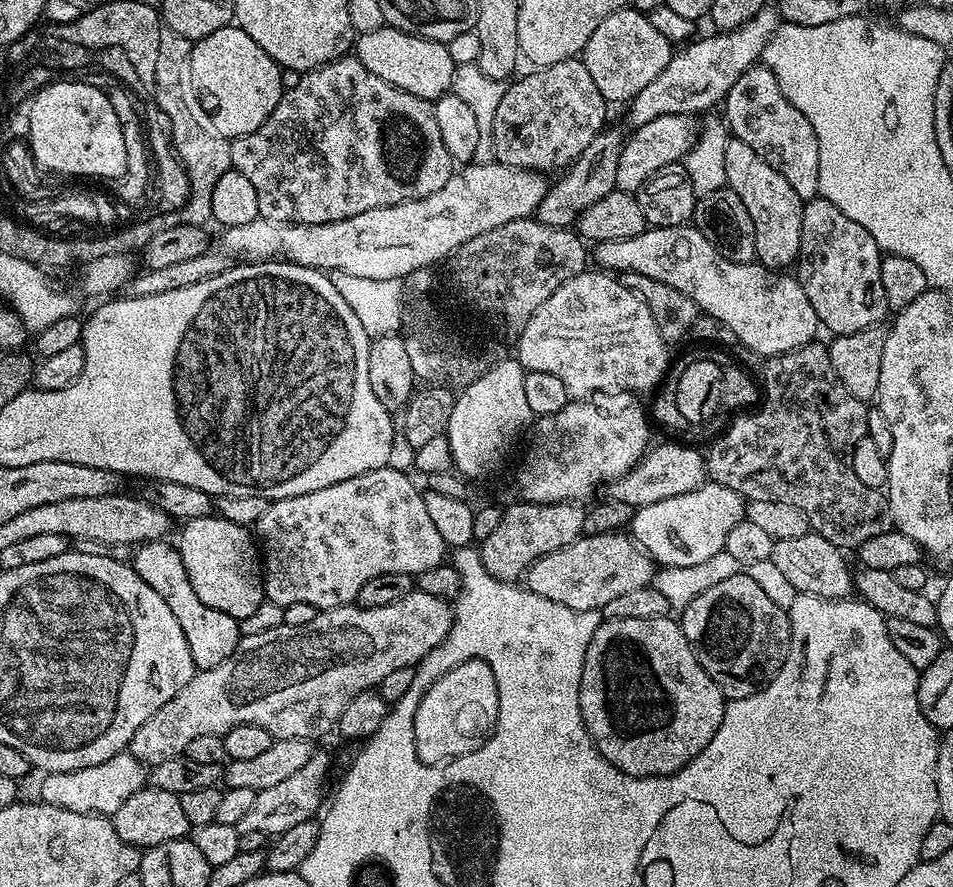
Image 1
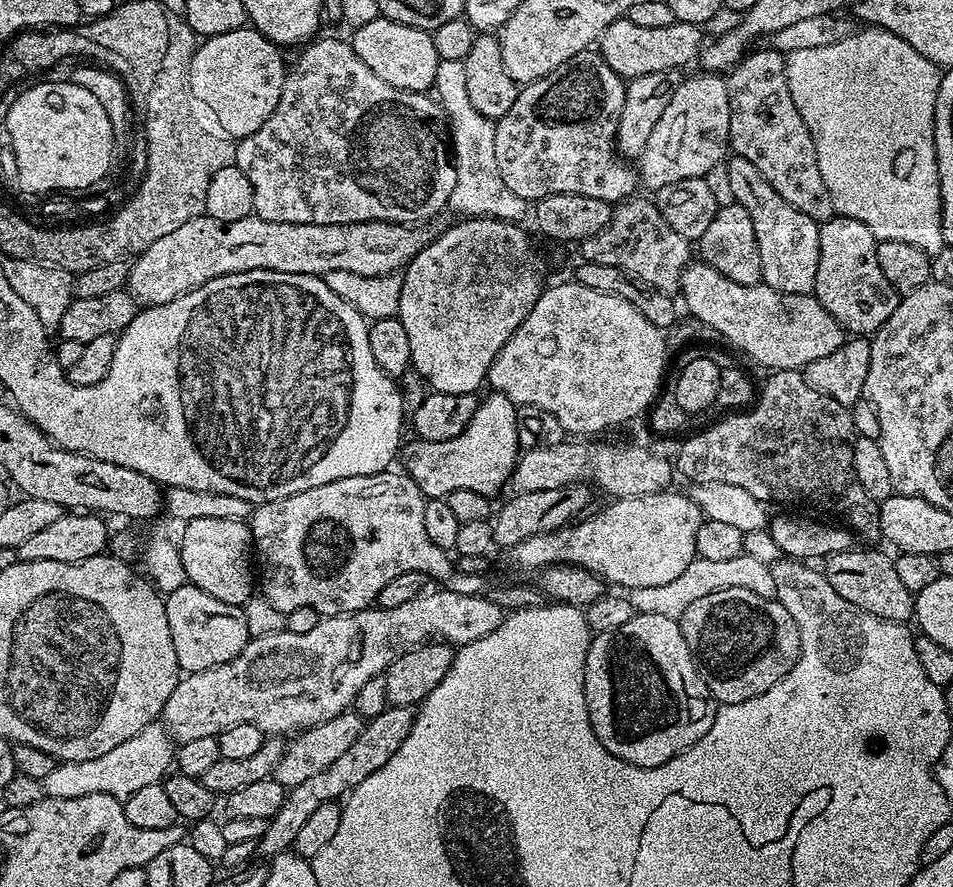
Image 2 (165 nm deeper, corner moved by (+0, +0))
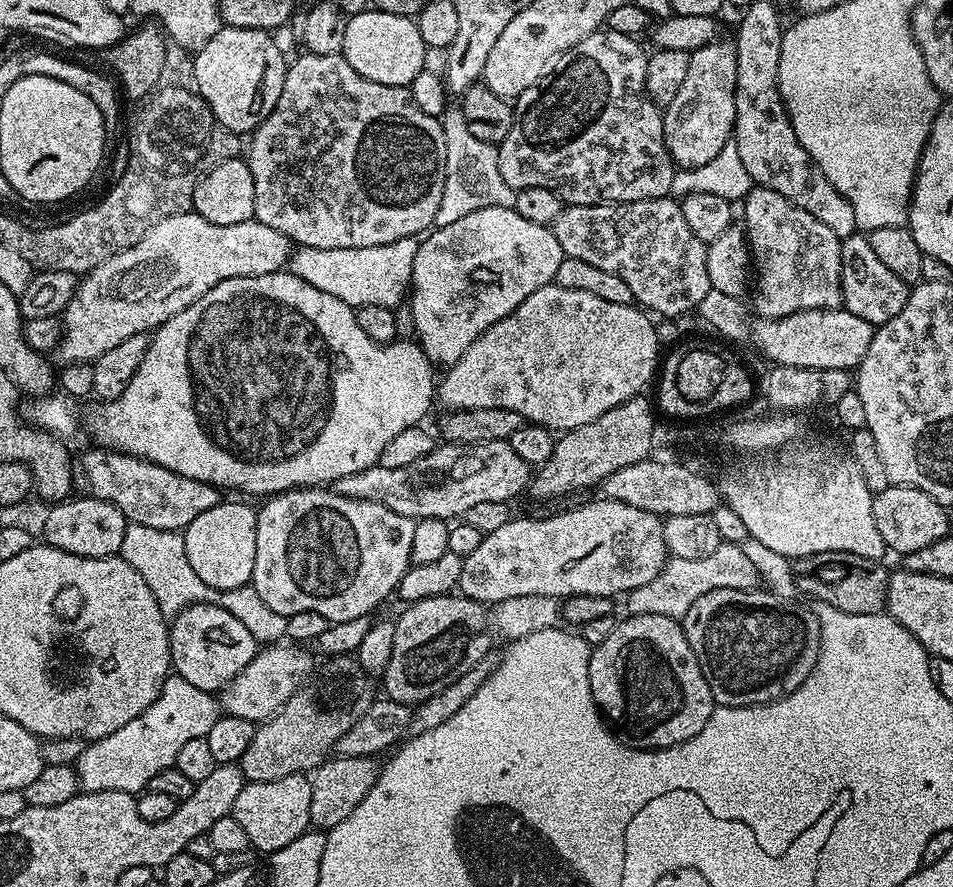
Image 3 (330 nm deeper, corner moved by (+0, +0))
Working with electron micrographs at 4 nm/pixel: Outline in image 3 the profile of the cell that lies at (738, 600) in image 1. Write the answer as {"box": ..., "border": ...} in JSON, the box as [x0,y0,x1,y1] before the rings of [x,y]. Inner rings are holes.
{"box":[682,588,820,708],"border":[[[723,588],[722,590],[714,590],[710,594],[702,594],[702,598],[698,598],[698,602],[694,602],[694,606],[690,606],[690,610],[686,610],[682,621],[686,642],[690,642],[690,650],[694,650],[702,674],[710,686],[712,699],[719,707],[741,708],[755,704],[768,704],[771,700],[780,700],[783,696],[789,696],[791,692],[798,690],[798,686],[802,686],[802,682],[806,682],[806,678],[816,669],[818,654],[820,653],[820,623],[811,607],[803,608],[802,605],[796,603],[795,599],[783,600],[780,596],[775,596],[773,592],[767,590],[747,592],[746,590]]]}

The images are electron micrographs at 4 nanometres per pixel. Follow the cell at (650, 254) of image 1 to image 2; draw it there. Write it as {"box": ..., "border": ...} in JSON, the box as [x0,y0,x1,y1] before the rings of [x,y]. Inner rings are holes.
{"box":[678,262,846,370],"border":[[[703,262],[685,265],[678,292],[684,295],[684,304],[691,315],[714,327],[721,338],[728,339],[750,359],[765,364],[768,370],[803,370],[810,362],[832,354],[846,339],[840,323],[816,301],[815,295],[779,292],[763,282],[734,282]]]}

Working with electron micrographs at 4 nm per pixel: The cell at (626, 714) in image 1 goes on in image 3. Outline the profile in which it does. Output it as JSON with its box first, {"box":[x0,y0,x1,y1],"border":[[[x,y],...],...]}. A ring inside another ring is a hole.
{"box":[588,614,714,748],"border":[[[662,614],[625,617],[588,657],[596,707],[637,748],[669,748],[694,738],[706,726],[714,701],[698,658],[686,642],[683,623]]]}

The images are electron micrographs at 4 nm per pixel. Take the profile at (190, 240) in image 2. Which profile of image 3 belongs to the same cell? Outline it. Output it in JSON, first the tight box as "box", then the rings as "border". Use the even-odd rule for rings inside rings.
{"box":[55,211,290,364],"border":[[[194,211],[186,214],[174,214],[170,218],[162,218],[130,250],[122,250],[122,254],[114,254],[106,262],[99,264],[93,272],[87,273],[79,281],[76,296],[62,313],[62,335],[55,355],[60,355],[59,363],[87,364],[94,362],[106,350],[114,350],[118,342],[126,338],[134,338],[134,334],[151,333],[160,327],[174,314],[186,310],[206,290],[210,290],[218,282],[226,278],[246,278],[258,274],[279,272],[288,263],[290,241],[278,230],[270,230],[256,219],[246,222],[234,222],[234,226],[214,226],[214,222],[206,222]]]}

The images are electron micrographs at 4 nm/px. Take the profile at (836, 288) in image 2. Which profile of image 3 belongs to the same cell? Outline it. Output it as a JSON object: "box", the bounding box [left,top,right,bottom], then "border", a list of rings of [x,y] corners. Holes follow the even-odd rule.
{"box":[840,234,909,326],"border":[[[853,234],[840,241],[842,254],[842,298],[843,307],[850,314],[858,314],[858,318],[866,318],[873,326],[890,322],[908,304],[909,285],[892,273],[886,265],[874,255],[867,235]]]}

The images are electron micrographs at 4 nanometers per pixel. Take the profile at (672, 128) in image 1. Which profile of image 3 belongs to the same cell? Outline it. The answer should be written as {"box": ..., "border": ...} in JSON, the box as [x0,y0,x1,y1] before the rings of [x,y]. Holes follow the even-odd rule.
{"box":[664,38,738,168],"border":[[[717,38],[709,44],[699,45],[690,55],[690,70],[686,70],[686,79],[674,94],[674,102],[664,109],[664,141],[672,155],[672,163],[680,168],[706,166],[732,140],[732,127],[736,121],[736,83],[738,82],[738,58],[736,45],[731,39]]]}

